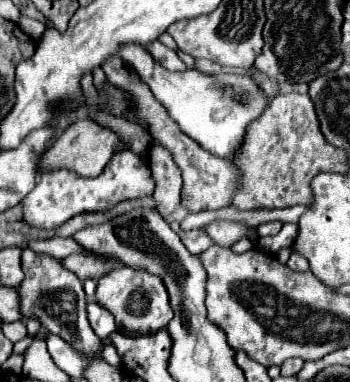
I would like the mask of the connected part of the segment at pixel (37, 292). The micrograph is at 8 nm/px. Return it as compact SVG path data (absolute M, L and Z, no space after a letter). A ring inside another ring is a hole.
M24 249L22 253L22 271L26 273L24 281L18 287L18 293L22 295L22 303L20 303L22 319L36 315L50 333L56 333L62 339L70 341L76 349L86 351L86 353L98 351L102 341L94 335L92 327L88 327L86 297L84 297L82 281L78 279L78 275L68 271L62 265L62 259L56 259L52 255L34 253L30 249Z

